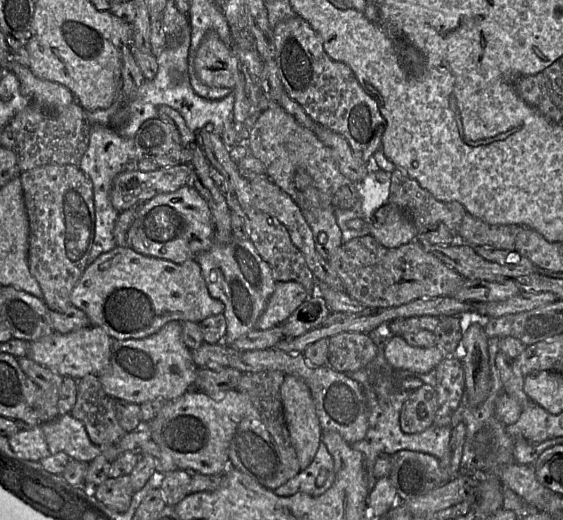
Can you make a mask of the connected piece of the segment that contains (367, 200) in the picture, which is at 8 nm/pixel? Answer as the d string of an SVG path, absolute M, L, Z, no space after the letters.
M372 156L367 163L367 175L361 182L356 183L364 220L369 220L379 207L389 203L391 181L378 181L375 176L377 170L378 165Z

